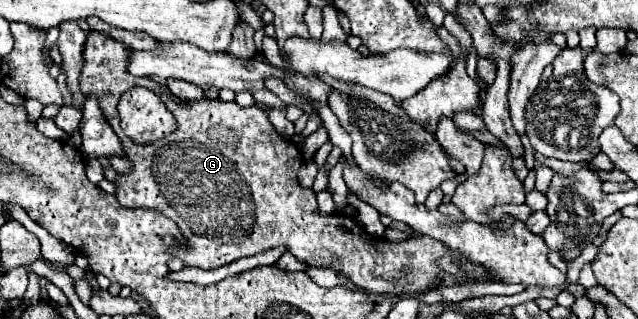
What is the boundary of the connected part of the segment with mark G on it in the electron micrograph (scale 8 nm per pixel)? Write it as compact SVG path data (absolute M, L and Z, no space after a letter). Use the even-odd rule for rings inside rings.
M103 33L87 35L85 51L83 51L83 77L81 89L85 95L95 95L99 105L113 127L115 135L119 137L123 146L125 158L131 161L133 169L129 173L119 173L115 179L115 197L123 207L147 207L153 211L163 213L165 217L173 219L187 241L187 247L171 247L169 253L179 257L187 267L199 269L217 269L229 265L237 259L257 255L261 251L285 245L289 251L309 267L329 267L339 273L345 273L355 285L373 291L373 293L387 293L387 295L415 295L435 287L437 277L447 277L435 261L443 255L449 255L439 241L431 241L431 237L415 237L403 243L391 243L381 237L371 237L353 217L333 215L319 215L315 193L305 189L297 181L297 171L303 163L301 151L297 145L285 137L281 137L267 119L265 111L257 105L253 107L239 107L237 103L223 103L221 99L199 99L199 101L177 101L165 85L157 85L147 77L131 77L127 73L127 47L119 45L119 41L111 41L103 37ZM131 87L147 87L155 91L161 101L171 109L177 119L179 129L171 133L171 137L157 141L155 145L131 145L125 133L119 127L117 103L125 91Z

